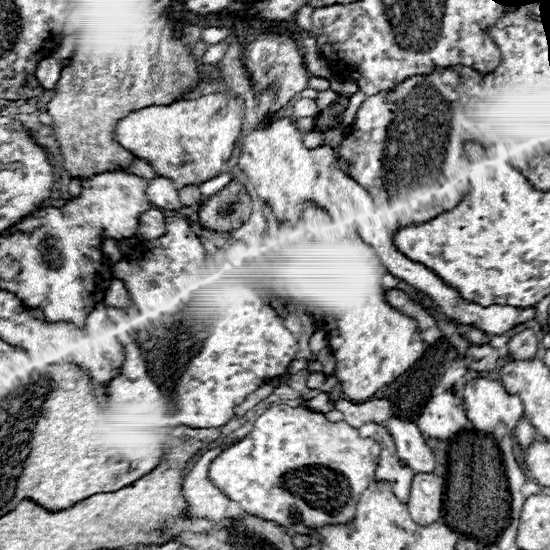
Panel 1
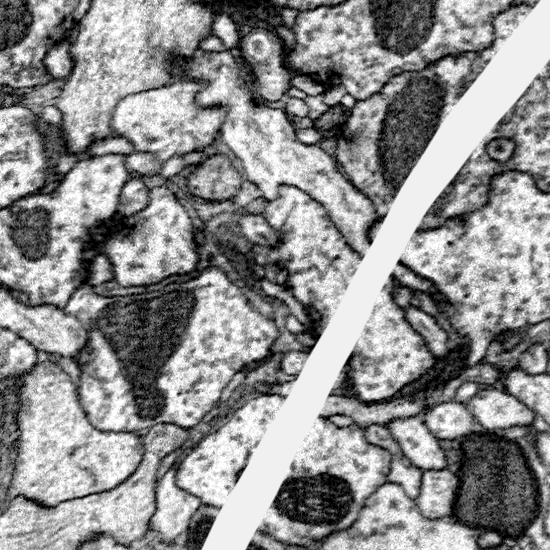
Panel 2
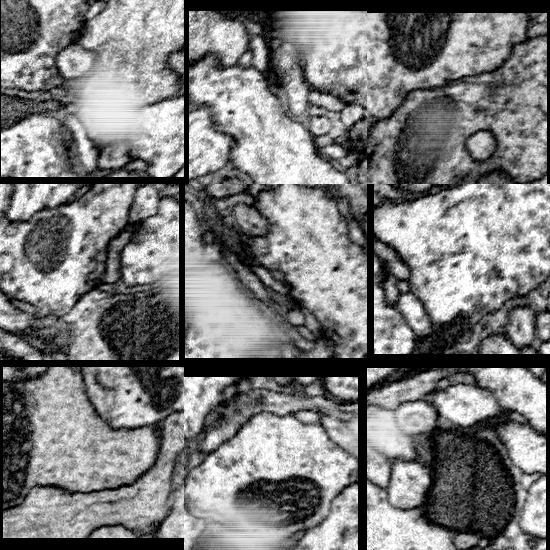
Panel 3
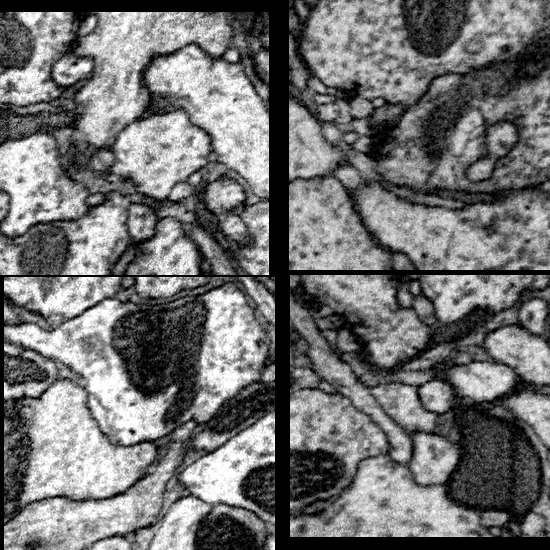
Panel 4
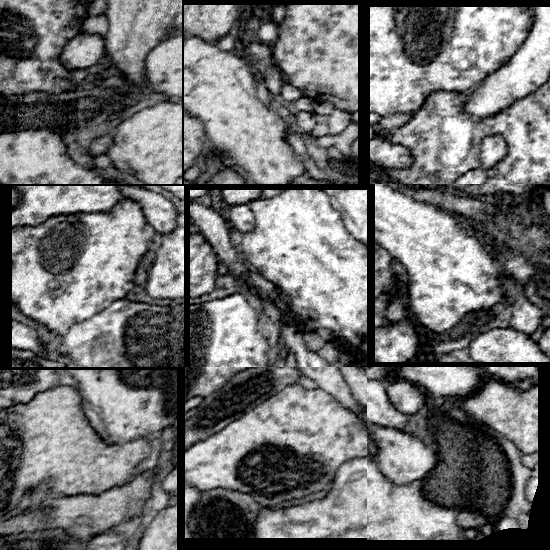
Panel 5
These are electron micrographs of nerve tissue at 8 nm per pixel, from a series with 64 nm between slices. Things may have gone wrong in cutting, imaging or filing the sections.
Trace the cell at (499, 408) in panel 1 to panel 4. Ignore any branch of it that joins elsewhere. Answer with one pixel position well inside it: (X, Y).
(487, 382)

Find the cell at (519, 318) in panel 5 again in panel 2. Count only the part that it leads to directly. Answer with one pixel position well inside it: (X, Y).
(535, 361)

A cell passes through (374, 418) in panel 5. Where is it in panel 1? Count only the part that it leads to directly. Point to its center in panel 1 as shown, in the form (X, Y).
(410, 444)

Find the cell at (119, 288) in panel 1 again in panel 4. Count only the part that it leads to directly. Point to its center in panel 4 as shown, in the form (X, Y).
(120, 265)

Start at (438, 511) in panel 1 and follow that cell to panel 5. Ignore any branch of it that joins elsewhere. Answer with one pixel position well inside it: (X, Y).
(403, 459)

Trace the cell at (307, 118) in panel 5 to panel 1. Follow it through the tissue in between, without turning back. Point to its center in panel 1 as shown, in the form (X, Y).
(303, 108)

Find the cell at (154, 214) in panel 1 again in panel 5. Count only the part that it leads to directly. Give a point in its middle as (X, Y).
(160, 213)

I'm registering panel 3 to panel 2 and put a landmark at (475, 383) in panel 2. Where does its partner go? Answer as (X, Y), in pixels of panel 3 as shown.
(450, 381)

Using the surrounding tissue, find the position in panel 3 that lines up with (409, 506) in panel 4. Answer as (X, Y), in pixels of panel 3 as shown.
(383, 524)

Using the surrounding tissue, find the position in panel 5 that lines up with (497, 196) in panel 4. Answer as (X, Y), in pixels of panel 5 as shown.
(491, 197)

